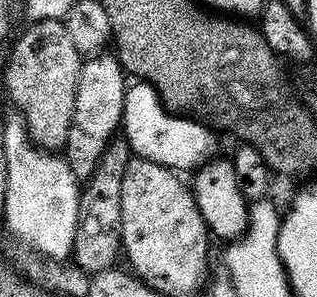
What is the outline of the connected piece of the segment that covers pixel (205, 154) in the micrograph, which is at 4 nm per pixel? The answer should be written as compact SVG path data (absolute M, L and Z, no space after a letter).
M142 82L132 83L125 94L121 132L138 159L152 160L166 168L195 170L213 156L212 129L206 124L198 124L196 120L188 120L186 116L175 116L168 112L159 97L159 89Z

